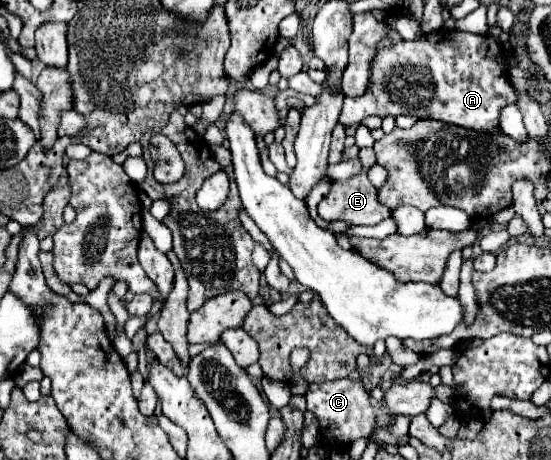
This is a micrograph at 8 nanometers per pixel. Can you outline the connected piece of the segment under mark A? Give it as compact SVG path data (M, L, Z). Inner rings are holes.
M442 28L430 36L422 34L418 40L400 40L376 52L370 72L370 88L358 98L344 98L340 112L344 126L360 124L366 116L410 114L422 120L430 118L480 132L496 132L500 128L500 108L514 102L502 48L490 36Z

